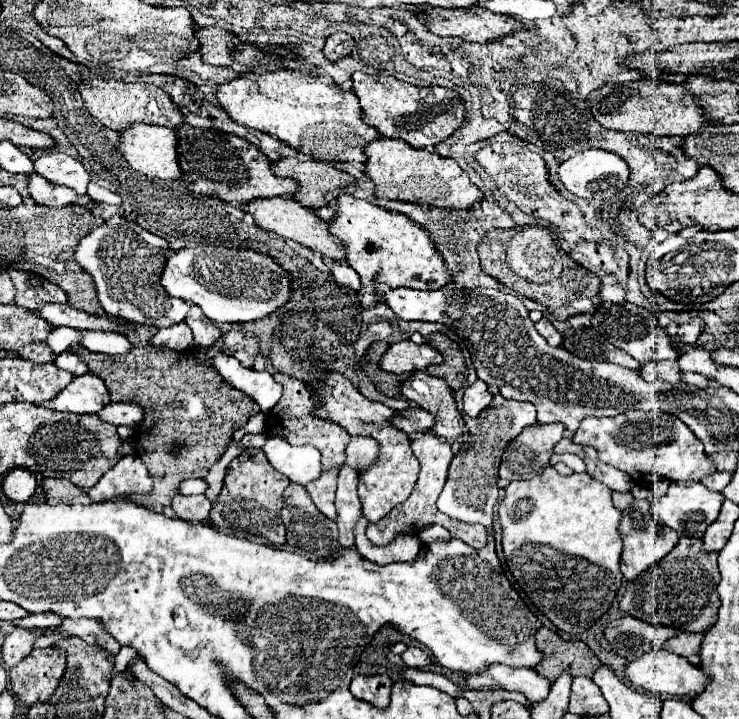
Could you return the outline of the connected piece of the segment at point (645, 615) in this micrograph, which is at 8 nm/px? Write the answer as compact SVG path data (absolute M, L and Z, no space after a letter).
M681 537L675 549L671 549L659 565L653 565L647 573L641 573L635 581L627 583L619 607L651 625L667 625L687 633L705 633L717 621L717 583L717 553L703 553L701 539Z

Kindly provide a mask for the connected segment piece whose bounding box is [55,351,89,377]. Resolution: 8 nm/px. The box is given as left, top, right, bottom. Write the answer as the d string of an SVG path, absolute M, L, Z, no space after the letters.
M65 351L63 355L57 355L55 365L57 365L59 369L65 369L65 371L73 373L75 377L77 377L77 375L83 375L83 373L89 371L87 365L81 361L81 357L75 355L75 353L69 353L69 351Z

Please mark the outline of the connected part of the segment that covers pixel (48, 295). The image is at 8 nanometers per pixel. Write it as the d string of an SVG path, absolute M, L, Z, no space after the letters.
M9 269L9 275L17 287L15 303L19 307L37 311L45 303L69 303L67 293L63 293L63 289L59 289L57 285L49 283L47 279L35 275L35 273Z

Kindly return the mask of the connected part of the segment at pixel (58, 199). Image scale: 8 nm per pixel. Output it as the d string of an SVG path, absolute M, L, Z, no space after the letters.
M37 173L29 175L29 195L37 201L37 205L47 207L63 207L63 205L79 205L79 207L93 207L89 195L77 195L69 187L51 185L47 179L43 179Z

